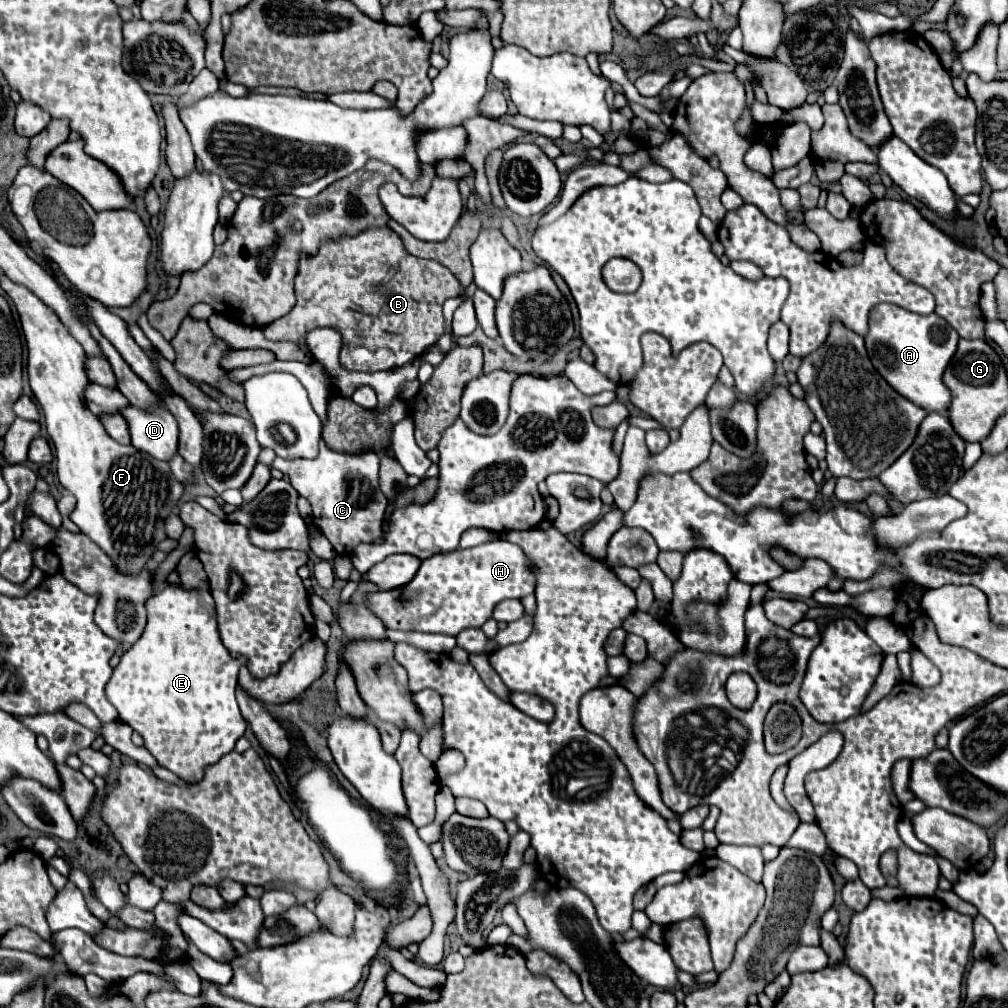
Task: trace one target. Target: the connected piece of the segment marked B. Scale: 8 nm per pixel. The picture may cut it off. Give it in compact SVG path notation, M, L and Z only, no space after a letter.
M380 226L366 228L356 236L324 240L314 256L302 254L298 274L294 278L294 292L296 306L286 316L262 328L266 338L288 340L304 348L302 338L306 332L322 326L334 326L342 332L344 338L340 354L344 368L356 372L378 372L408 364L436 344L444 332L442 304L452 296L460 296L462 286L446 266L408 254L398 234L388 226Z

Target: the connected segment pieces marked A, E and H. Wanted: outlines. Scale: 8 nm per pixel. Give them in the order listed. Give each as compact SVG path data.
M878 304L868 314L866 350L874 368L904 398L918 402L928 412L946 412L950 390L942 384L942 374L958 346L958 334L938 314L918 316L894 304Z
M166 584L164 590L156 592L148 602L146 602L146 610L148 610L148 624L144 628L144 634L140 636L140 640L120 658L120 664L114 668L114 674L106 686L106 696L108 700L114 704L114 708L118 710L118 716L122 722L126 722L134 732L138 732L144 738L144 748L156 758L158 766L174 772L180 780L194 784L200 782L204 778L204 768L210 764L216 764L224 754L234 750L234 744L244 736L246 732L246 720L240 714L236 696L234 696L234 688L238 682L238 668L240 668L240 660L232 658L230 652L222 646L220 642L220 634L218 634L218 626L216 626L216 608L214 608L214 600L210 596L210 592L206 590L184 590L182 586L170 586Z
M506 540L486 542L468 550L454 550L426 558L410 584L402 590L374 592L366 606L390 628L440 632L456 636L464 628L480 628L500 600L524 598L534 592L534 574L520 546Z

